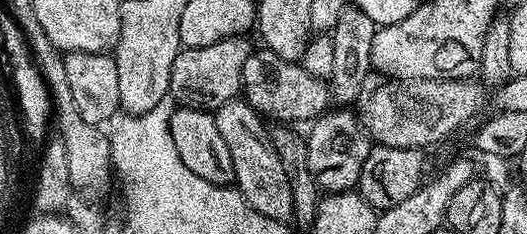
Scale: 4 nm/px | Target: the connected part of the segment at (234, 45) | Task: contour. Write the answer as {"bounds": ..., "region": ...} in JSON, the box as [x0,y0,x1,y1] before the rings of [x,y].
{"bounds":[169,36,252,110],"region":[[[246,36],[225,38],[216,44],[179,50],[172,64],[169,97],[178,106],[190,106],[193,110],[210,110],[224,105],[231,93],[230,82],[241,83],[244,62],[252,52],[248,39]]]}

